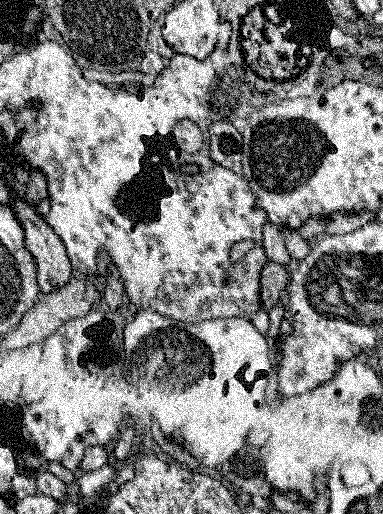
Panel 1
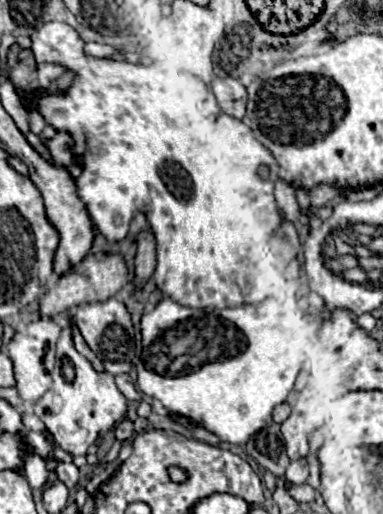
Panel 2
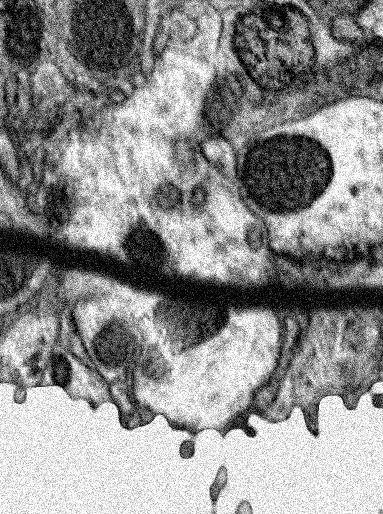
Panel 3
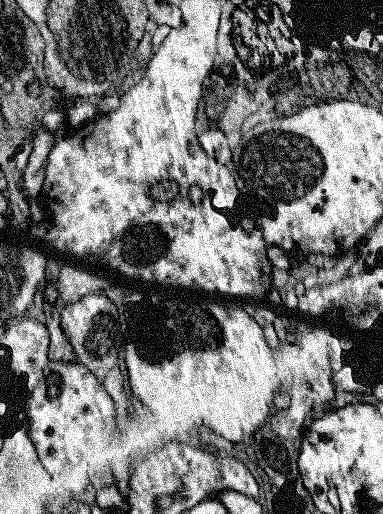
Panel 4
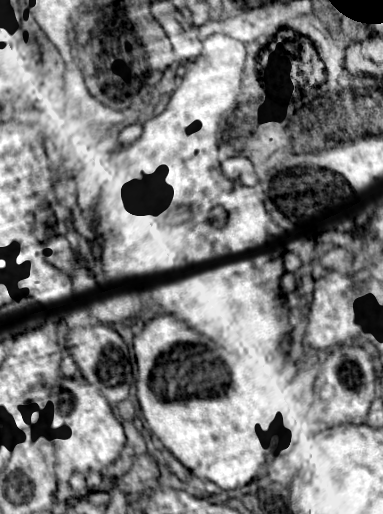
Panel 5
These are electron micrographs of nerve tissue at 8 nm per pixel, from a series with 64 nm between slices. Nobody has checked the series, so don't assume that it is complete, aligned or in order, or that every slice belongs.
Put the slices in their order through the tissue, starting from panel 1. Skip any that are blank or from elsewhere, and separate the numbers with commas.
1, 2, 3, 4, 5

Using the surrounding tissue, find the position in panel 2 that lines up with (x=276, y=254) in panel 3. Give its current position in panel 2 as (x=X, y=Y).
(x=286, y=183)

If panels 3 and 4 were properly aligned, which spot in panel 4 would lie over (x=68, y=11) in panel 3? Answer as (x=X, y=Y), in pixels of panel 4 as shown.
(x=58, y=17)

